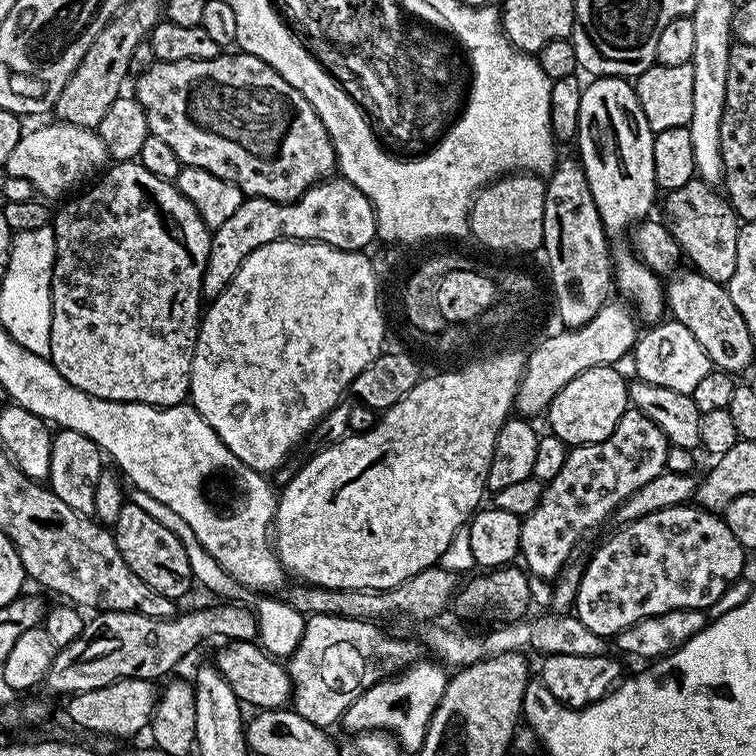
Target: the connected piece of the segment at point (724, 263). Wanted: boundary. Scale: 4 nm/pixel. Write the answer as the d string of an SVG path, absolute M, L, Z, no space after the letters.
M694 178L686 186L678 186L667 193L664 200L662 223L670 230L674 242L678 242L681 253L693 269L706 278L727 286L734 278L734 266L738 266L738 234L741 221L731 204L713 185Z

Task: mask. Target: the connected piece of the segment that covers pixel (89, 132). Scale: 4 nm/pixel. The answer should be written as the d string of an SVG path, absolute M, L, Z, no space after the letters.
M57 120L51 123L30 132L25 131L4 165L7 175L26 178L33 189L48 200L58 198L68 191L71 193L84 180L90 177L93 179L107 165L109 159L105 143L95 129Z

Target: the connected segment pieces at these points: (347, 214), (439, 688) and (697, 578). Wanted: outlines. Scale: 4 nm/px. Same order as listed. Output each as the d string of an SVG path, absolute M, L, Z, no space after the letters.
M343 178L322 180L310 190L306 190L297 200L292 200L288 204L279 204L261 196L245 198L238 206L238 210L234 210L234 214L230 214L230 218L226 218L226 222L222 222L222 226L212 232L210 254L206 262L206 270L202 274L203 299L211 302L218 294L222 294L222 290L226 290L234 274L238 274L244 259L254 250L258 250L258 246L266 246L270 242L282 239L311 240L314 244L329 244L338 250L364 252L367 244L377 239L374 206L366 198L366 194L358 190L358 186Z
M429 659L417 662L411 668L370 686L370 690L354 698L352 705L345 710L342 724L345 724L352 734L369 730L387 730L395 735L405 753L419 753L422 742L426 738L430 718L438 702L442 702L442 694L446 690L449 677L443 663Z
M689 502L679 504L678 506L670 506L666 510L658 510L654 514L646 514L637 520L629 520L620 529L593 554L584 564L584 573L580 579L578 586L578 598L576 599L576 607L574 615L582 622L582 626L592 630L594 634L598 634L605 638L615 637L626 626L630 626L634 622L638 622L642 618L650 618L658 614L666 614L670 610L686 610L687 608L698 608L708 610L711 604L716 604L728 592L728 587L739 578L744 572L744 556L746 550L738 542L738 538L734 538L734 533L730 531L730 526L726 526L723 515L715 512L709 512L707 508L701 508L695 503Z

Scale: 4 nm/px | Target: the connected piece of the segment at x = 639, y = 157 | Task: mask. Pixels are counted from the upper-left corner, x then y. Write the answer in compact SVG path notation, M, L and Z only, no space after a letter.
M616 76L595 77L588 83L583 87L582 101L579 103L575 139L579 152L578 161L585 172L589 190L604 227L607 233L614 235L643 221L651 213L649 211L654 204L654 198L658 195L654 178L655 133L650 130L646 114L638 102L635 85L629 79Z

